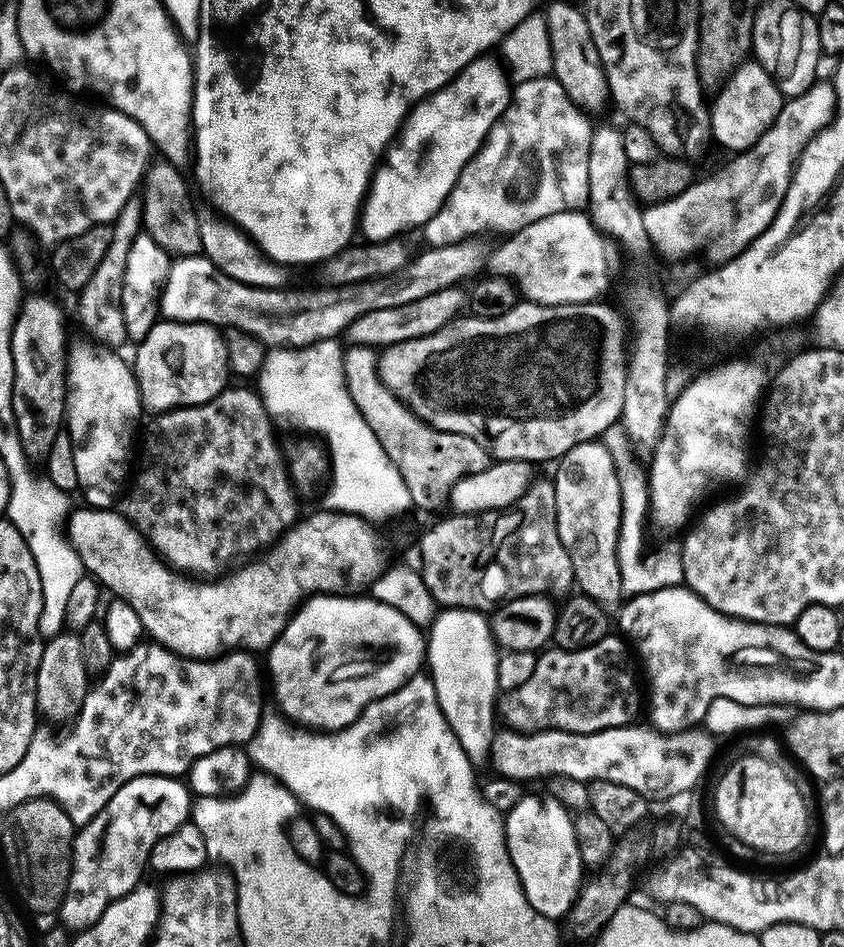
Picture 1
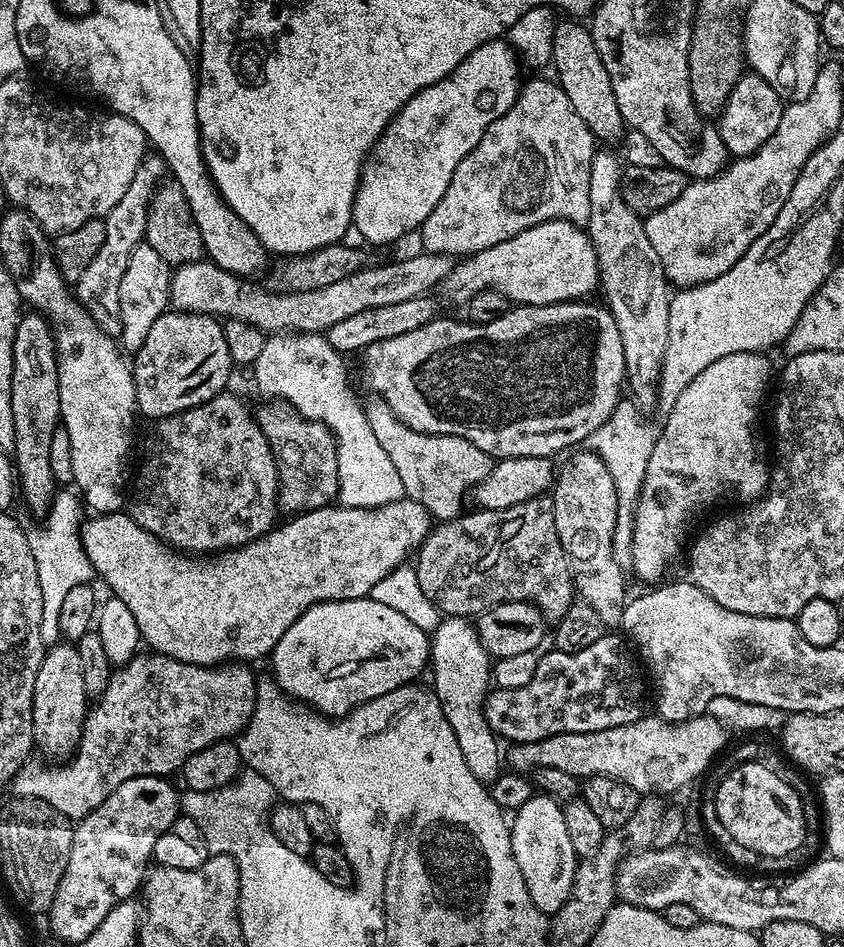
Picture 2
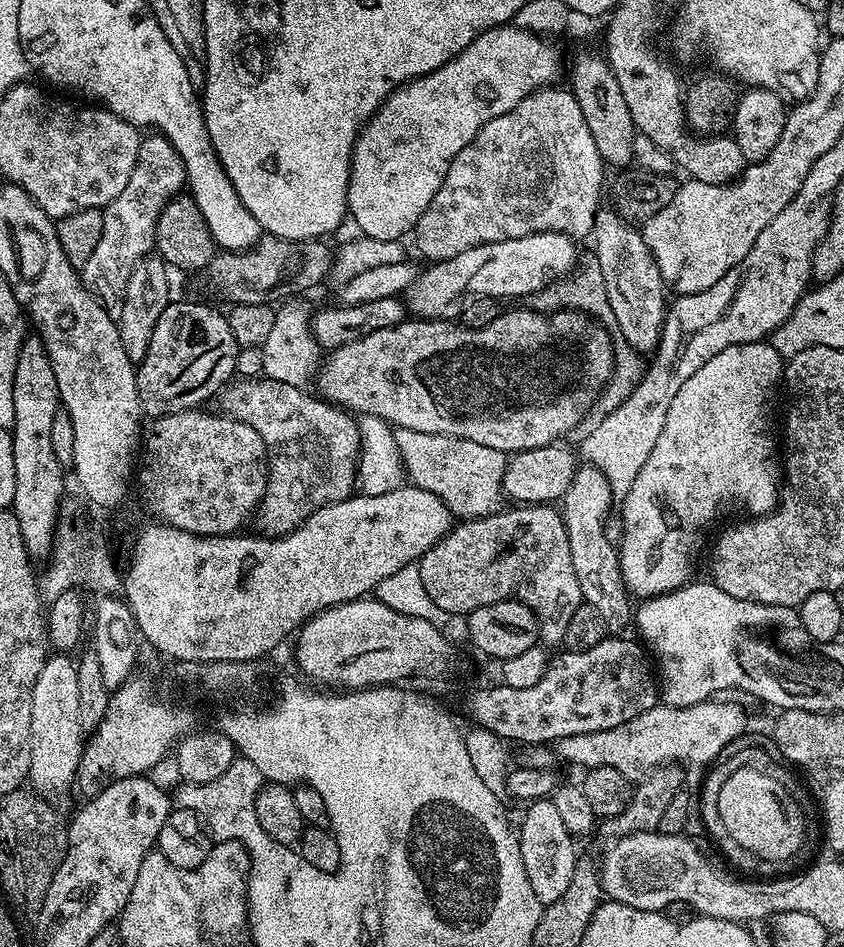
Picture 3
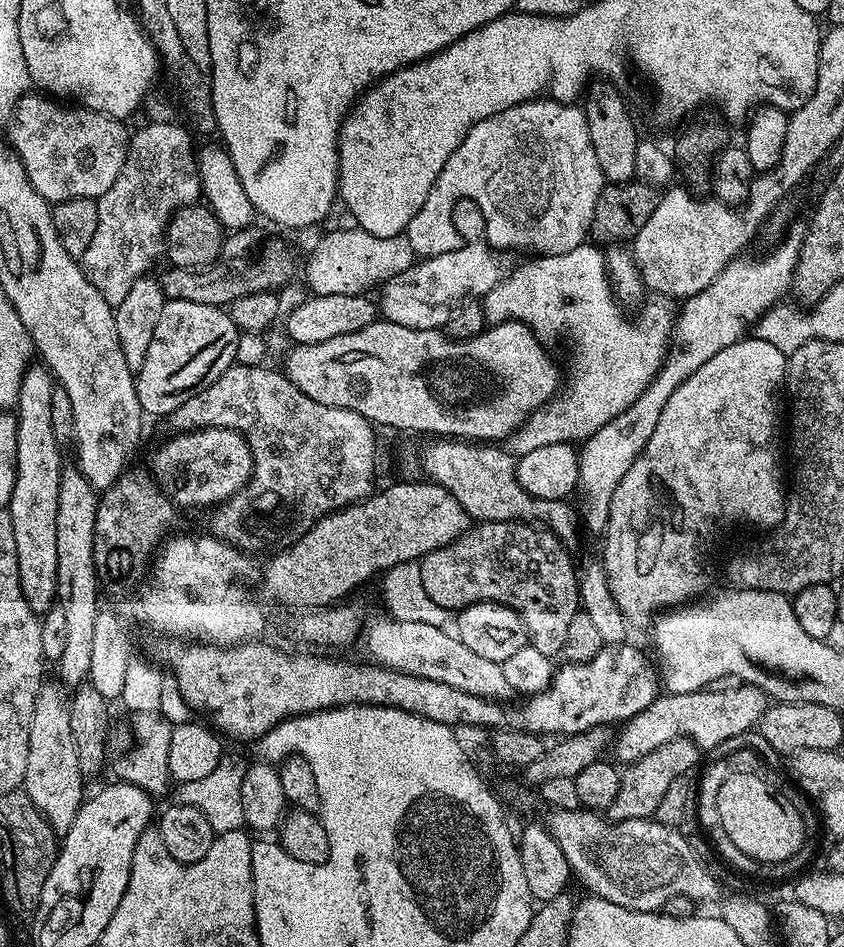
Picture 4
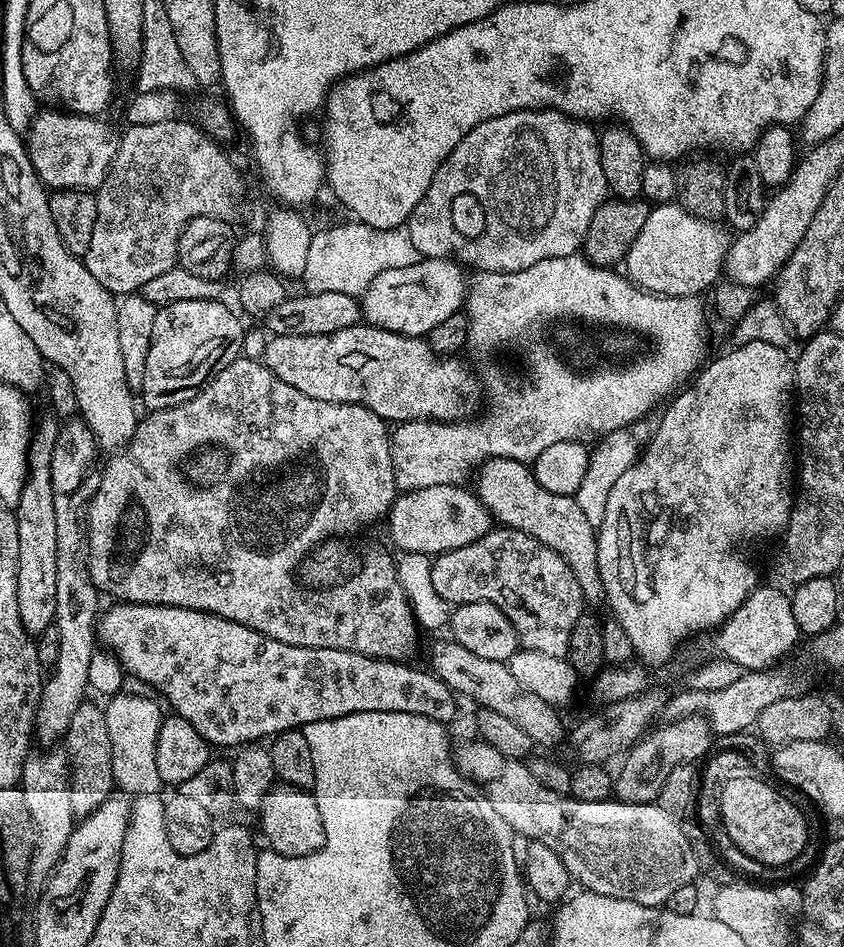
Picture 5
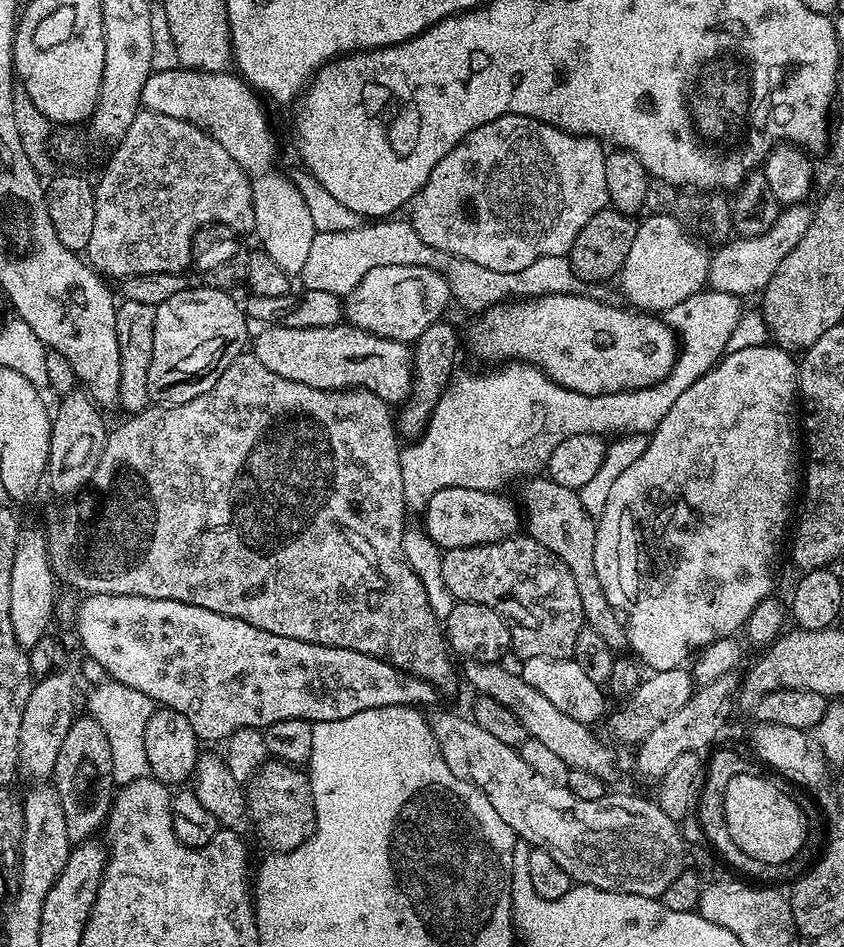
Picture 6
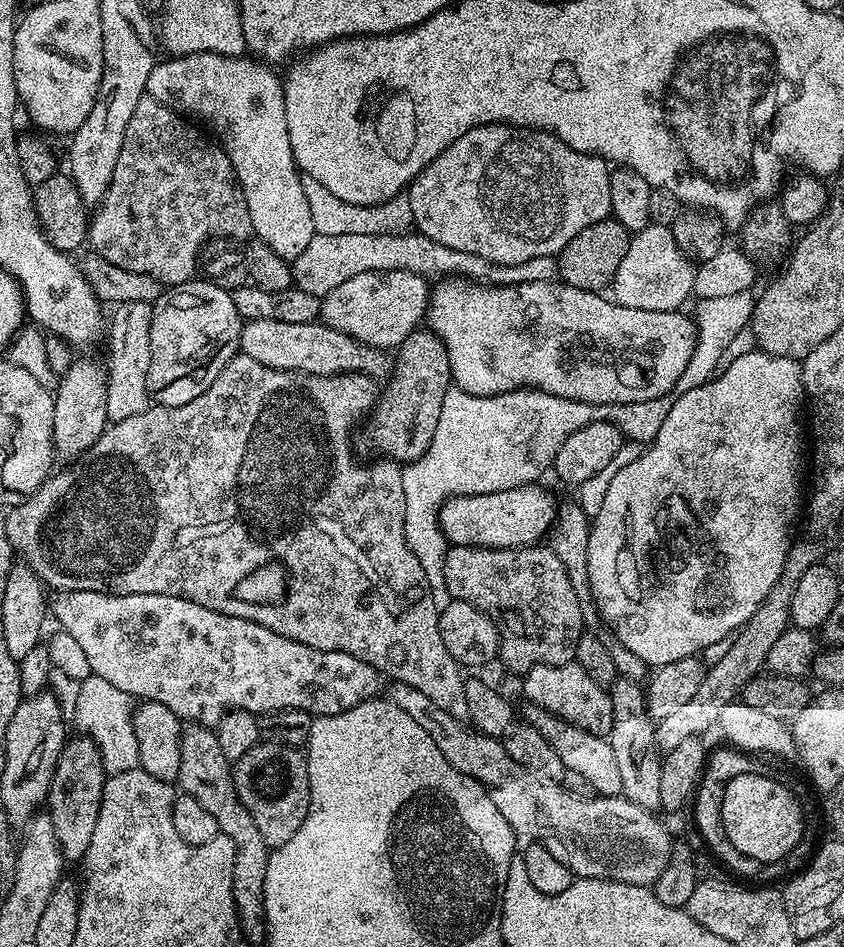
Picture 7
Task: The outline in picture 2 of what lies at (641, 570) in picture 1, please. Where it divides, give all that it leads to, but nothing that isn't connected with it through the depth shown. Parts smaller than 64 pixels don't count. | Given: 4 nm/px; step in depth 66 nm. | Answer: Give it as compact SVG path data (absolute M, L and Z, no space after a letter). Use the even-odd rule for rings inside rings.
M621 399L610 414L610 418L602 422L602 426L598 426L598 430L594 430L594 434L590 434L586 441L587 451L595 452L600 456L602 462L606 462L606 470L610 470L610 478L614 478L614 490L618 494L618 510L614 518L612 545L616 559L621 562L627 561L632 555L636 503L646 478L646 466L650 466L650 454L654 454L654 446L661 429L659 423L647 424L640 417L640 412L635 406L637 407L631 399Z

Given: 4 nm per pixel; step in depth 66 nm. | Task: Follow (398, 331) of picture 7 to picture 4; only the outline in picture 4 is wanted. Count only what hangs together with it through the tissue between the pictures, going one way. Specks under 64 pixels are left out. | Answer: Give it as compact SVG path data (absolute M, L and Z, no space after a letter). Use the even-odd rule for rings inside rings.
M464 242L458 250L450 254L417 259L412 268L388 278L382 288L384 297L379 297L378 300L378 308L383 319L394 322L398 326L408 326L410 330L430 330L431 328L440 330L448 325L450 318L454 318L454 314L458 314L458 310L462 310L462 306L479 301L487 292L494 290L494 286L498 286L500 281L505 279L505 257L499 251L489 248L487 243L479 243Z

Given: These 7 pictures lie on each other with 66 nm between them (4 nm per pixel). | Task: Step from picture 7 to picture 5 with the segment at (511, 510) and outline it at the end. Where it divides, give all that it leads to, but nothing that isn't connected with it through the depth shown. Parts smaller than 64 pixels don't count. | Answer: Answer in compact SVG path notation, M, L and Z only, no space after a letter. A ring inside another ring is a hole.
M458 484L426 486L422 490L400 492L386 517L388 536L401 553L423 552L435 558L441 552L458 550L458 546L470 546L492 531L494 521L486 506L476 497L471 487Z

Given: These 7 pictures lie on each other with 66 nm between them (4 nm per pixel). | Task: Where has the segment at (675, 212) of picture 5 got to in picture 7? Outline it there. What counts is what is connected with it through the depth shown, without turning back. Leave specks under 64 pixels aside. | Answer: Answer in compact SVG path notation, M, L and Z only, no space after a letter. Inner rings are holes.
M647 224L629 239L626 258L618 265L618 274L610 289L617 304L647 312L674 312L683 309L693 295L696 264L678 250L674 234L667 224Z

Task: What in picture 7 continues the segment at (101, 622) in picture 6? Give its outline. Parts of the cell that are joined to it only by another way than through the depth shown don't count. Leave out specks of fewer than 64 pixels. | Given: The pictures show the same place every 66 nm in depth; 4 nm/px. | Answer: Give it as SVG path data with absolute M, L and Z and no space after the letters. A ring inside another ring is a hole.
M60 590L53 596L51 615L56 615L62 631L82 646L91 675L106 678L137 701L162 702L174 715L194 724L215 726L229 710L253 714L304 711L313 718L333 716L381 695L381 673L354 658L354 654L302 646L302 642L282 638L282 634L258 626L258 622L218 614L186 598L166 594L115 596L113 592L94 590Z

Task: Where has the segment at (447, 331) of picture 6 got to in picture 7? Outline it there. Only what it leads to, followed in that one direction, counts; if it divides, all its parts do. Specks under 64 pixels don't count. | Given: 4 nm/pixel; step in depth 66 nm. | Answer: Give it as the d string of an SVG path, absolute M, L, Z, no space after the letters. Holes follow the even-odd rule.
M428 330L410 333L396 350L393 372L385 387L367 421L366 438L374 449L380 451L377 453L405 464L426 454L434 430L438 430L442 398L446 398L446 390L453 387L450 358L444 343Z

